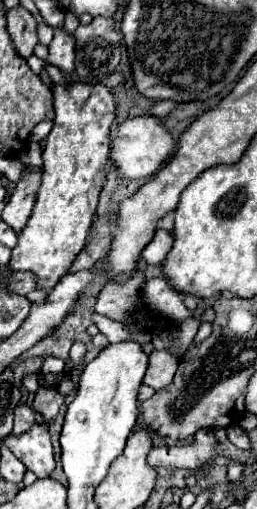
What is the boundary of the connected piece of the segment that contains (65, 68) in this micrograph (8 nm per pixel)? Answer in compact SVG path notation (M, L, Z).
M64 28L54 30L54 38L48 44L48 64L60 68L62 72L74 72L74 36Z

